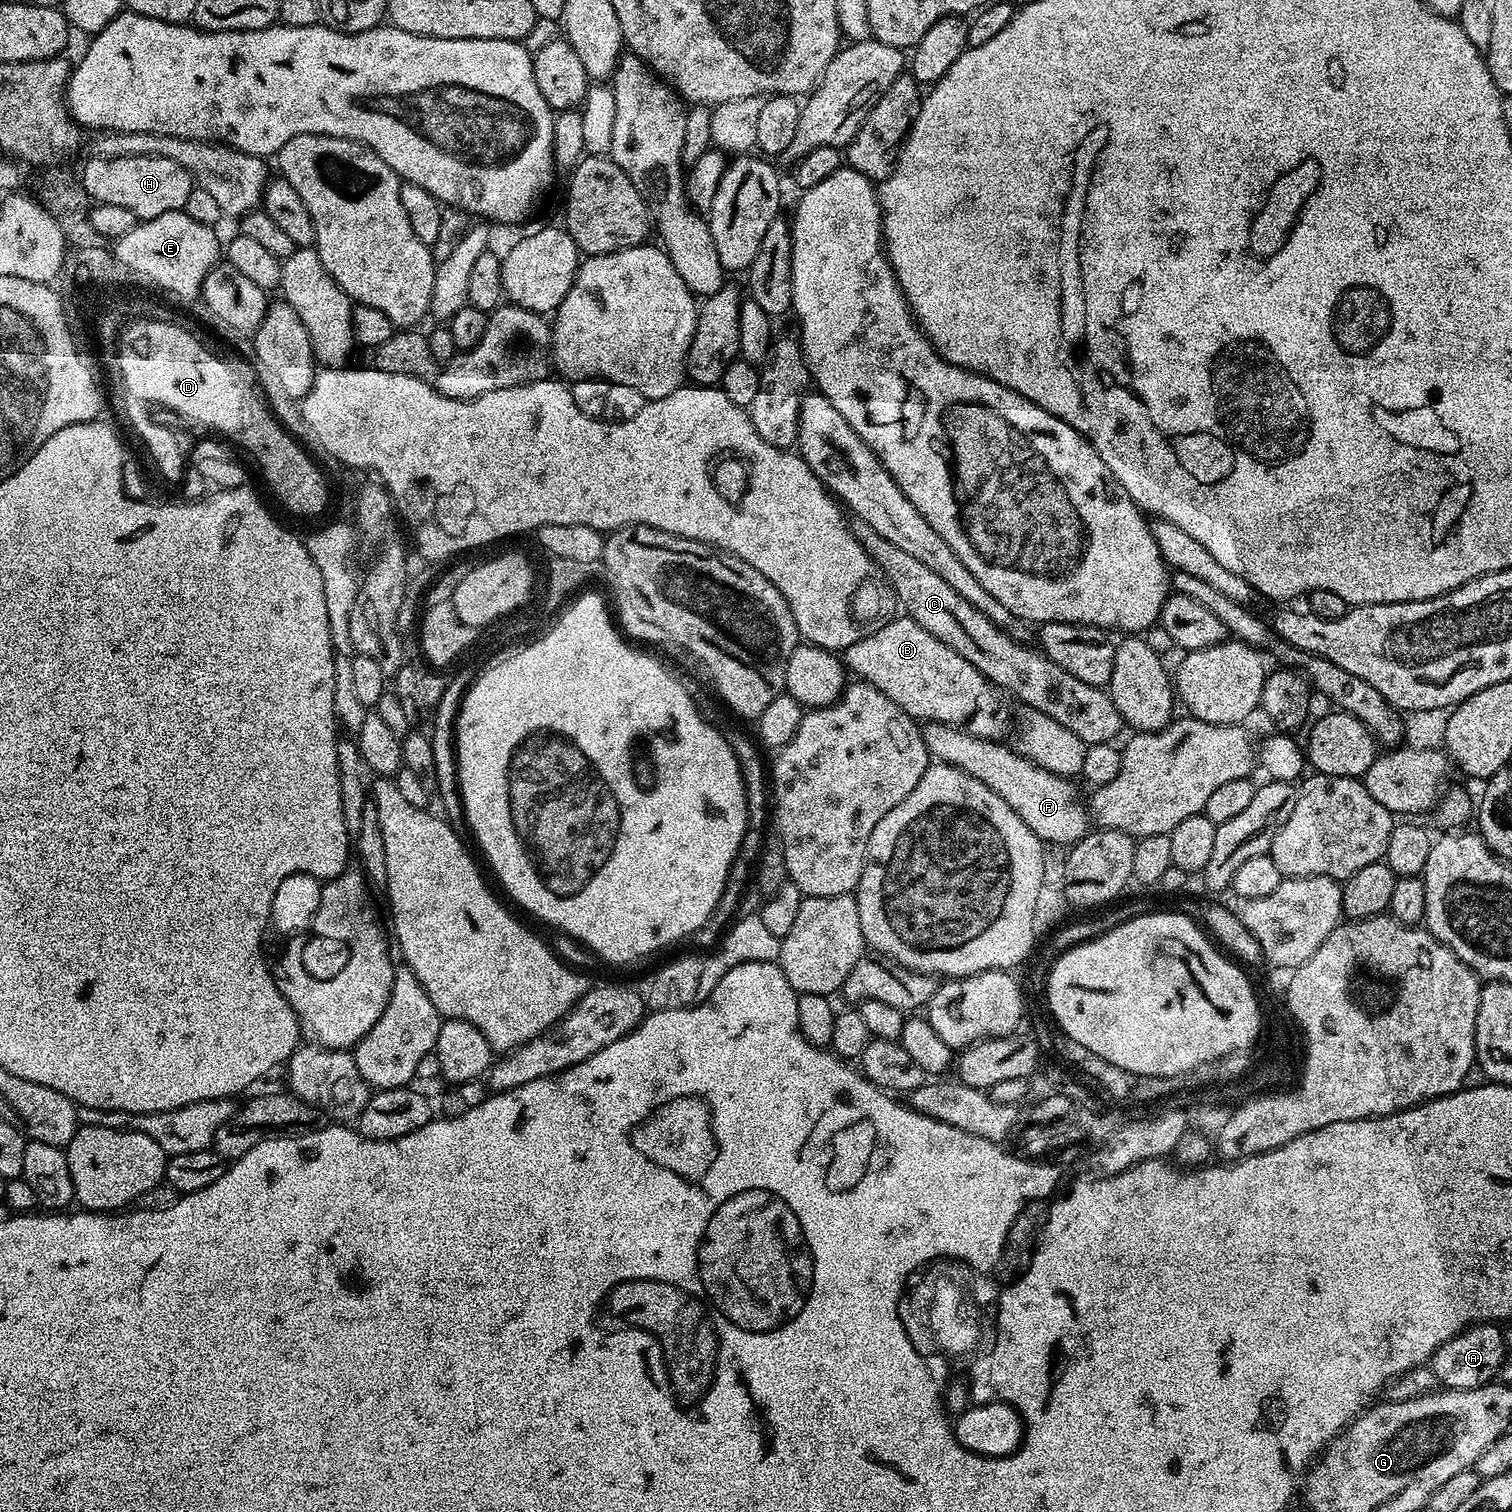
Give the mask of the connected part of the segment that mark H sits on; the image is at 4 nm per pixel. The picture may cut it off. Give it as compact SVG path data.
M97 156L85 159L84 173L81 174L79 183L82 191L89 201L110 206L123 206L136 216L137 221L158 218L158 214L178 212L186 206L186 197L194 187L194 181L185 168L178 166L170 158L161 156L127 156L126 158L98 158Z

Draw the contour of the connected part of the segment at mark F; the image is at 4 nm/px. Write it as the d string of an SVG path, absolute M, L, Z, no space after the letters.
M928 722L922 731L924 745L933 761L954 766L970 774L970 778L978 778L982 786L990 786L990 790L994 790L994 794L998 794L998 798L1002 798L1045 845L1073 846L1089 834L1087 805L1083 799L1080 801L1080 792L1069 777L1042 770L1042 766L1030 762L1013 747L1006 748L1000 740L978 738L964 726Z

